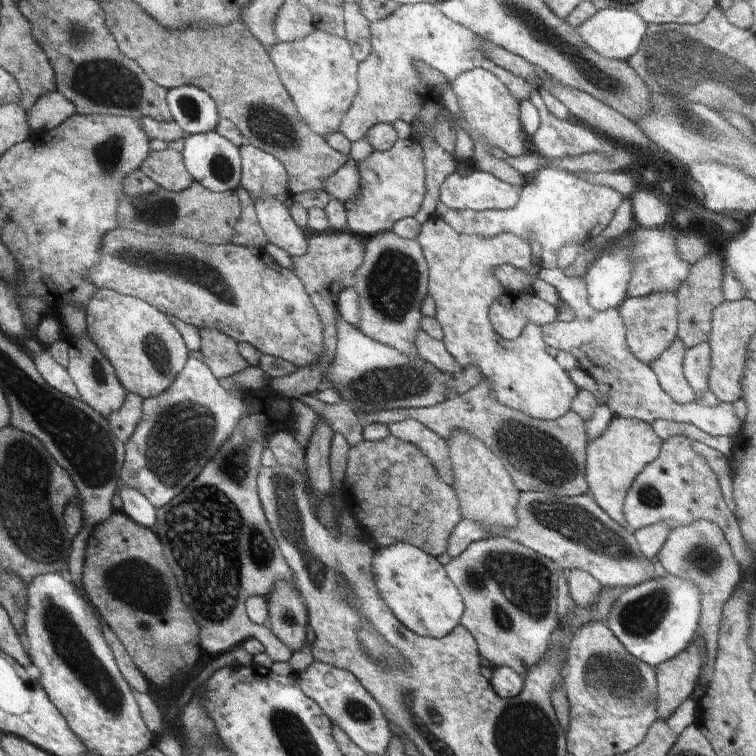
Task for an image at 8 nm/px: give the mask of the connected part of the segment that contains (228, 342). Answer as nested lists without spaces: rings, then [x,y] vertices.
[[[199,329],[203,363],[218,379],[227,379],[249,367],[248,362],[240,356],[238,343],[227,334],[216,329]]]

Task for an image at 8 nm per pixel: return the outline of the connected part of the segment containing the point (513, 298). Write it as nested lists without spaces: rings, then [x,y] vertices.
[[[503,292],[498,298],[494,299],[489,306],[489,319],[493,329],[506,340],[516,339],[528,324],[538,325],[540,328],[557,320],[557,309],[548,304],[544,299],[536,296],[533,292]]]

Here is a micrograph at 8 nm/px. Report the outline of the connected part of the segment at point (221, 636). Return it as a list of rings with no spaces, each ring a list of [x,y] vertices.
[[[237,423],[233,433],[230,435],[228,440],[222,443],[222,446],[215,452],[215,455],[208,461],[208,464],[201,470],[201,473],[181,492],[178,496],[175,496],[168,504],[157,508],[157,521],[155,527],[152,529],[156,536],[160,539],[163,546],[163,555],[165,561],[170,566],[170,570],[174,572],[176,576],[176,582],[178,590],[181,594],[181,601],[183,605],[186,605],[188,611],[192,615],[194,622],[199,626],[199,647],[204,652],[212,654],[212,656],[218,656],[219,654],[225,653],[230,648],[240,645],[246,639],[259,640],[264,645],[265,652],[272,658],[272,660],[278,662],[288,662],[290,657],[294,653],[290,647],[287,647],[271,630],[269,625],[257,625],[252,622],[245,611],[245,602],[250,595],[267,595],[273,584],[278,581],[286,581],[295,588],[295,577],[285,558],[282,556],[281,550],[278,548],[276,537],[273,536],[272,529],[268,524],[265,512],[263,511],[262,503],[259,499],[259,492],[257,489],[257,476],[258,469],[261,467],[260,460],[262,458],[262,451],[264,446],[260,442],[255,442],[247,439],[242,428]]]

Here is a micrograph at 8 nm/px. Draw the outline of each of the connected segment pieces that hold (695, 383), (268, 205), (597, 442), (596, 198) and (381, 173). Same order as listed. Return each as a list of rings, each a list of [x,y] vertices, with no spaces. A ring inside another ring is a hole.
[[[700,343],[685,349],[683,373],[691,384],[698,402],[708,389],[711,356],[711,346],[708,343]]]
[[[267,199],[254,204],[258,222],[269,242],[264,250],[280,266],[292,270],[292,258],[307,251],[307,236],[299,230],[288,207],[280,201]]]
[[[614,416],[610,421],[609,427],[603,435],[592,439],[589,443],[586,453],[586,482],[589,486],[589,494],[598,503],[598,506],[610,516],[616,523],[624,529],[628,529],[623,506],[626,494],[628,493],[631,483],[644,470],[644,467],[656,460],[659,455],[659,450],[662,448],[661,438],[654,432],[651,424],[638,419],[629,419],[619,416]]]
[[[543,166],[539,171],[531,184],[522,187],[519,201],[513,209],[452,210],[440,202],[437,204],[437,216],[458,234],[493,237],[509,232],[529,243],[534,241],[541,248],[542,266],[556,269],[557,250],[574,241],[587,243],[590,238],[600,236],[617,213],[616,208],[626,197],[606,185],[582,180],[578,175],[572,176],[572,172],[564,169]]]
[[[412,136],[398,138],[390,150],[372,151],[368,158],[357,162],[357,169],[361,178],[358,194],[344,203],[348,231],[352,234],[373,237],[379,232],[391,231],[400,219],[418,214],[427,191],[425,154]]]

